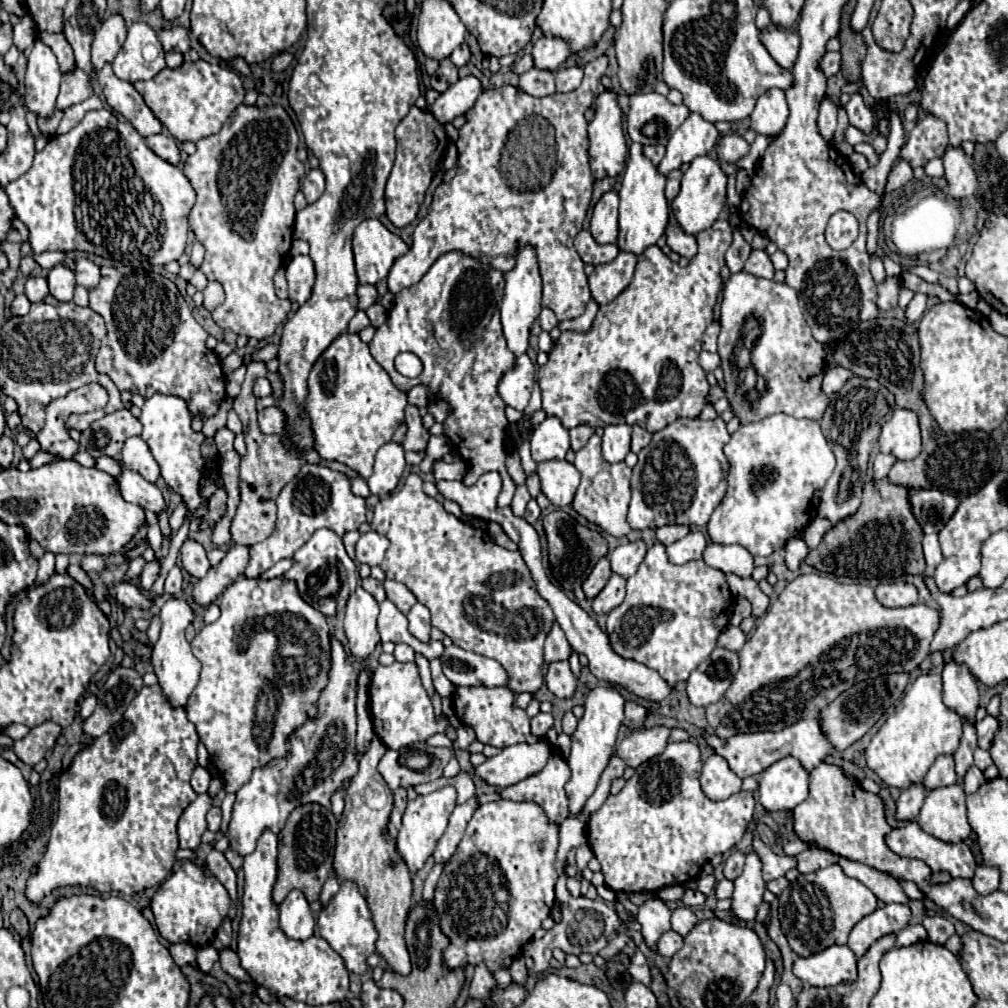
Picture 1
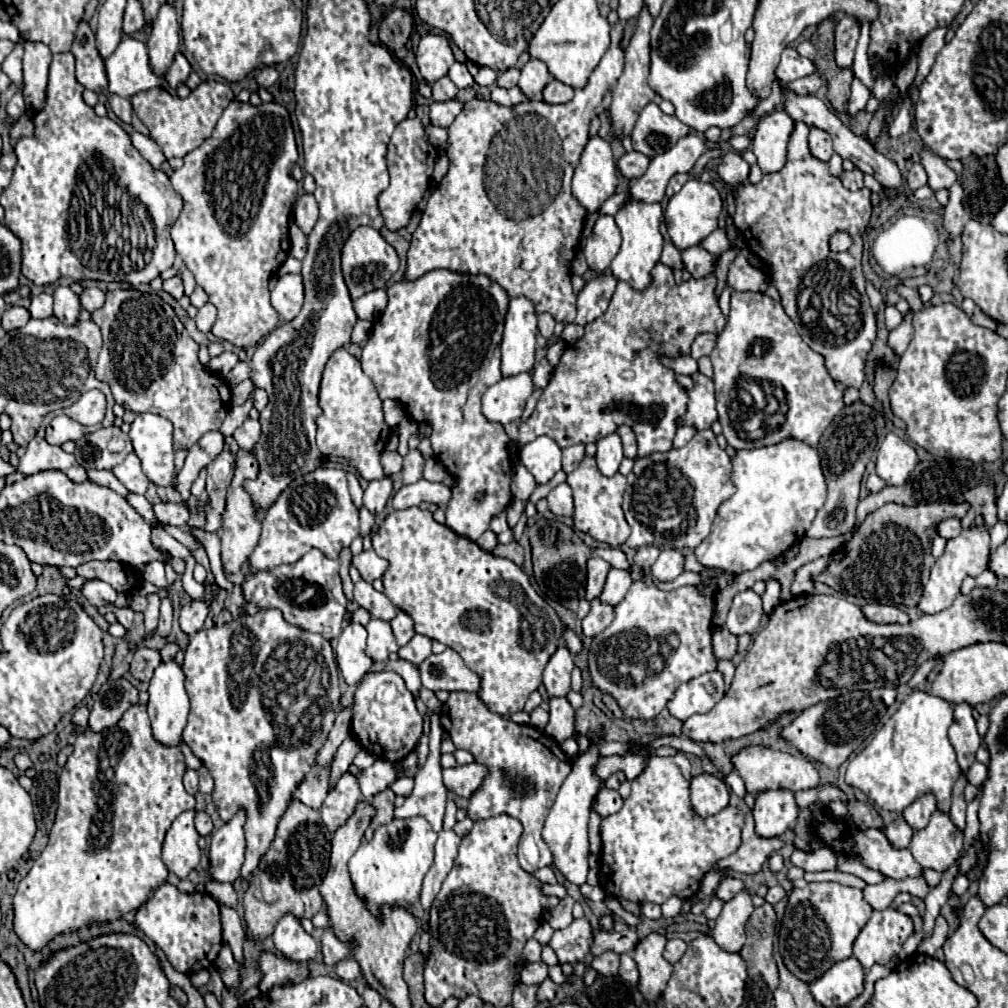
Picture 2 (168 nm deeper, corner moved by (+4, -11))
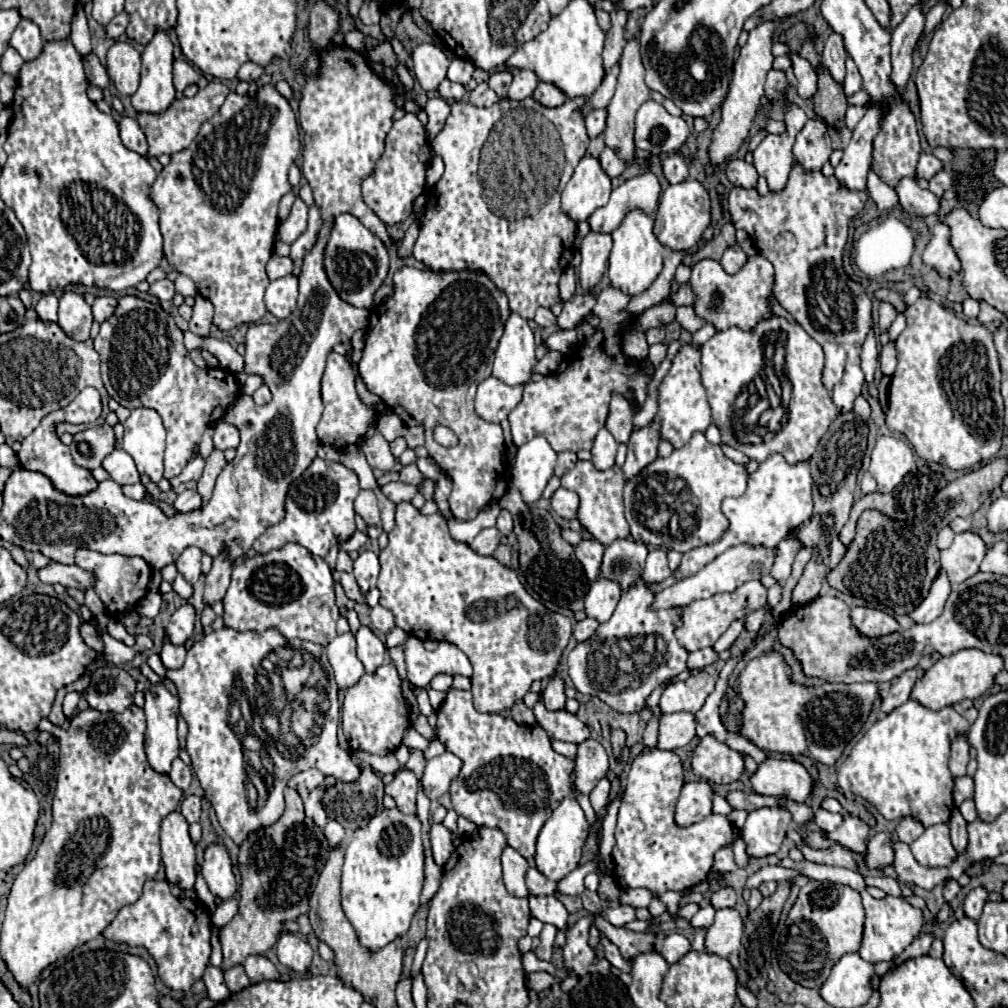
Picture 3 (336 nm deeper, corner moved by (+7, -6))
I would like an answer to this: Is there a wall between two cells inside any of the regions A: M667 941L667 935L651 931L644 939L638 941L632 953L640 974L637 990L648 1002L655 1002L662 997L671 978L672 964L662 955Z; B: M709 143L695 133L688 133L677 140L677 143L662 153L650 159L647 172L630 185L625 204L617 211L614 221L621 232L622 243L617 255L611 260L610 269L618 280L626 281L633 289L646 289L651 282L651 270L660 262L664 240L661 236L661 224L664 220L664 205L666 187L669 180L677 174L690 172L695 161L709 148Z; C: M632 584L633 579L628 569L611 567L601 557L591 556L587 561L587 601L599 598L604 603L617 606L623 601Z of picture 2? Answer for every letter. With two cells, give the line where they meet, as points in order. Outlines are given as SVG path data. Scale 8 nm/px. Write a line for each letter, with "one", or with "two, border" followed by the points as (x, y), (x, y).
A: one
B: two, border (629, 197), (632, 196), (644, 202), (659, 201), (662, 203)
C: two, border (611, 567), (607, 571), (602, 591), (598, 597)

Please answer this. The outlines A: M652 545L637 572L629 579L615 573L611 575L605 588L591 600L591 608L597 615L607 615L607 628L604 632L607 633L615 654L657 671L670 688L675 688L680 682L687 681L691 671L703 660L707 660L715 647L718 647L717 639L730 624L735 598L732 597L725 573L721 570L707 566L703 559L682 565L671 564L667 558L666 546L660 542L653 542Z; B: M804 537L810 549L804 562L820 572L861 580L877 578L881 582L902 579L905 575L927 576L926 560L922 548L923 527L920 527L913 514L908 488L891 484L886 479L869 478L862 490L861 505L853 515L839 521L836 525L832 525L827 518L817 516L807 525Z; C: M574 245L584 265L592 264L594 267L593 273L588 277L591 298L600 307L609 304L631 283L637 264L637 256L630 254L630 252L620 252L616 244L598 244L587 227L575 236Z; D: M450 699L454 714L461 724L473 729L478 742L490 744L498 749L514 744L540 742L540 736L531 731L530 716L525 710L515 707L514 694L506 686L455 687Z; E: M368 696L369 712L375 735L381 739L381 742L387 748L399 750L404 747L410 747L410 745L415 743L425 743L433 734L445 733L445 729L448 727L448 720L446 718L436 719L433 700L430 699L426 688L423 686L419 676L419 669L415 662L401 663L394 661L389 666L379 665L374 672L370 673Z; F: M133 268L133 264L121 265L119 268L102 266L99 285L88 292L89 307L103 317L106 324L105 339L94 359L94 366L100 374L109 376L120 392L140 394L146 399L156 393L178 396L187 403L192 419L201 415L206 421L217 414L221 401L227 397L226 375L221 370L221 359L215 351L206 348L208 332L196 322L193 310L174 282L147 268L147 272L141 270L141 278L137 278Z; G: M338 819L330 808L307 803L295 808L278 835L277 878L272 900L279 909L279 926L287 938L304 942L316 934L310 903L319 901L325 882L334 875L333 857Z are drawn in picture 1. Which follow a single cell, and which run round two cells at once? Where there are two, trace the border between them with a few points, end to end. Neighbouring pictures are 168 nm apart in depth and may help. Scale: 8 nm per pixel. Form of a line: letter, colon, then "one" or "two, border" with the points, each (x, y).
A: two, border (626, 579), (624, 597), (608, 615)
B: two, border (832, 525), (819, 543), (810, 549)
C: two, border (620, 253), (611, 261), (598, 263), (593, 266)
D: one
E: one
F: one
G: two, border (309, 903), (298, 889), (293, 889), (278, 905)

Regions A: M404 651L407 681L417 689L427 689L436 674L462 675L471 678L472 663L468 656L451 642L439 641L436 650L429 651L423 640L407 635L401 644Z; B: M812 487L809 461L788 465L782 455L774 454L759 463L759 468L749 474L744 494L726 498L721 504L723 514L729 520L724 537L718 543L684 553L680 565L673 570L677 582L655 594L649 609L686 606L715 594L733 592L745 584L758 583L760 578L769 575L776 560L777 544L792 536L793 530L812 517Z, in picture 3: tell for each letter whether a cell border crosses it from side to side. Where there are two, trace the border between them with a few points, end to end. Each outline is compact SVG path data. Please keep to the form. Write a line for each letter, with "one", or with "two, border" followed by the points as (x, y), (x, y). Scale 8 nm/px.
A: one
B: two, border (775, 547), (762, 544), (737, 543), (727, 547), (692, 575), (677, 581)

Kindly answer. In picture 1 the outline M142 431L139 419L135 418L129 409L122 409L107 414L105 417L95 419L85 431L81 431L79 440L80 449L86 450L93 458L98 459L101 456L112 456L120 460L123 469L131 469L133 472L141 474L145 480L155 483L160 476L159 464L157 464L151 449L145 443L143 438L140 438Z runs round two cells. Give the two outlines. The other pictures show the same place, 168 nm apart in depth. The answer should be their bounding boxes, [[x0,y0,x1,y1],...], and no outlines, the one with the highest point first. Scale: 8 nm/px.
[[80,409,140,458],[117,436,160,483]]

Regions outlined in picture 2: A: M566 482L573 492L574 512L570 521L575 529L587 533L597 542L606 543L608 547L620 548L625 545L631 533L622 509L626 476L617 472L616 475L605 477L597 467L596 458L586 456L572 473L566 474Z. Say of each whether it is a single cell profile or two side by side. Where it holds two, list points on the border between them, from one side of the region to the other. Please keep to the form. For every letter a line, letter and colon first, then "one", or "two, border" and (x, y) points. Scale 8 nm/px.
A: one

